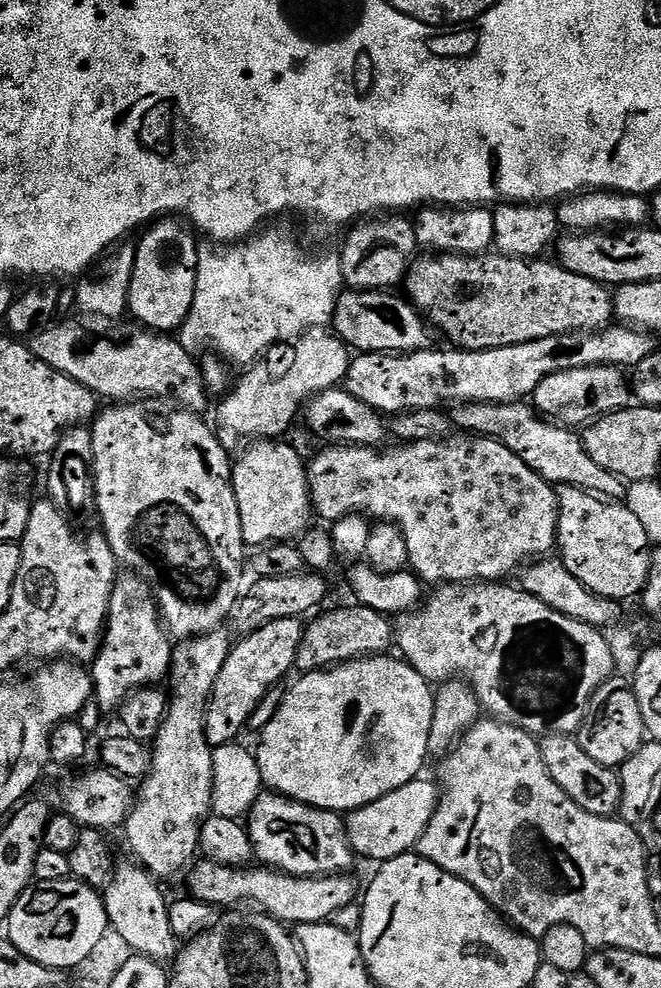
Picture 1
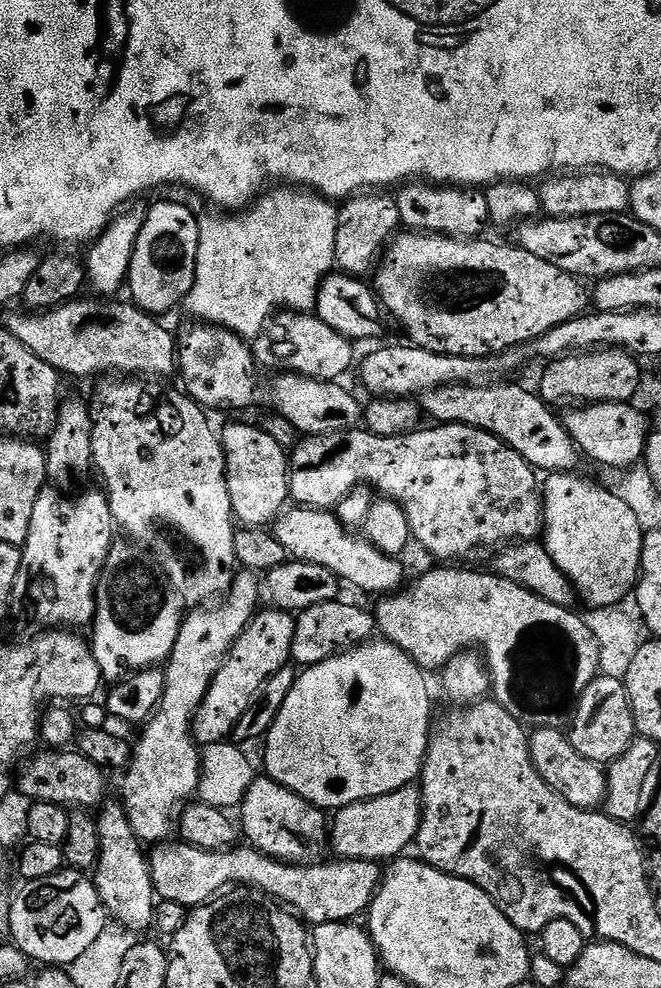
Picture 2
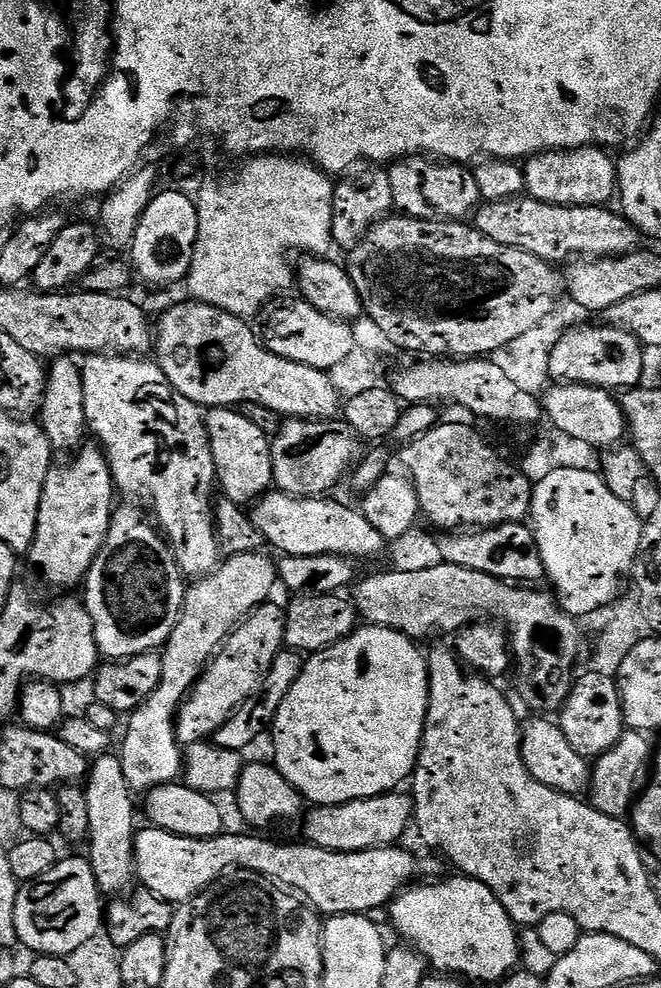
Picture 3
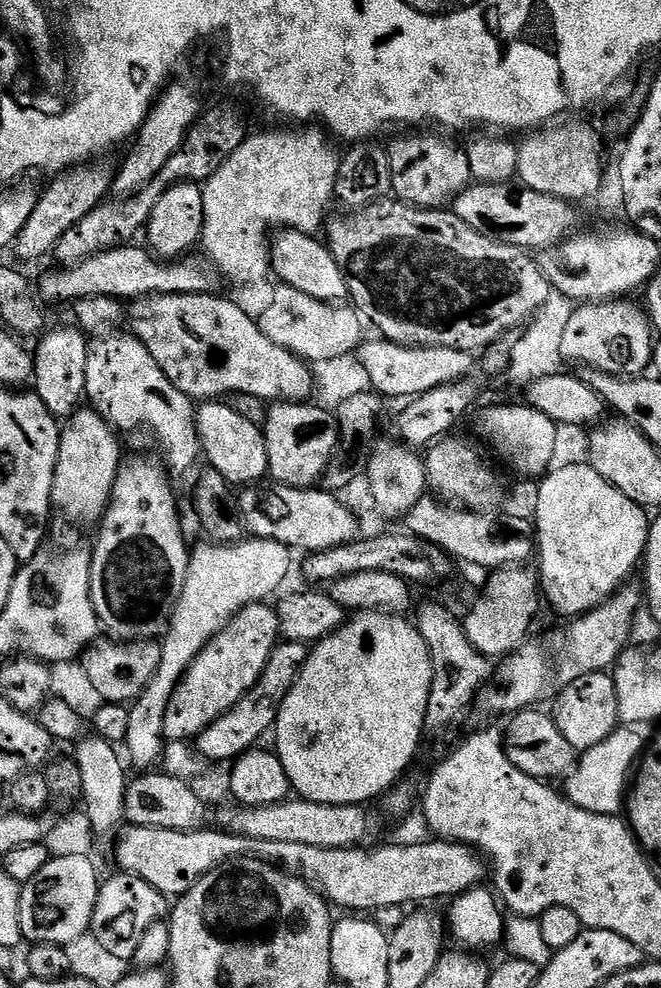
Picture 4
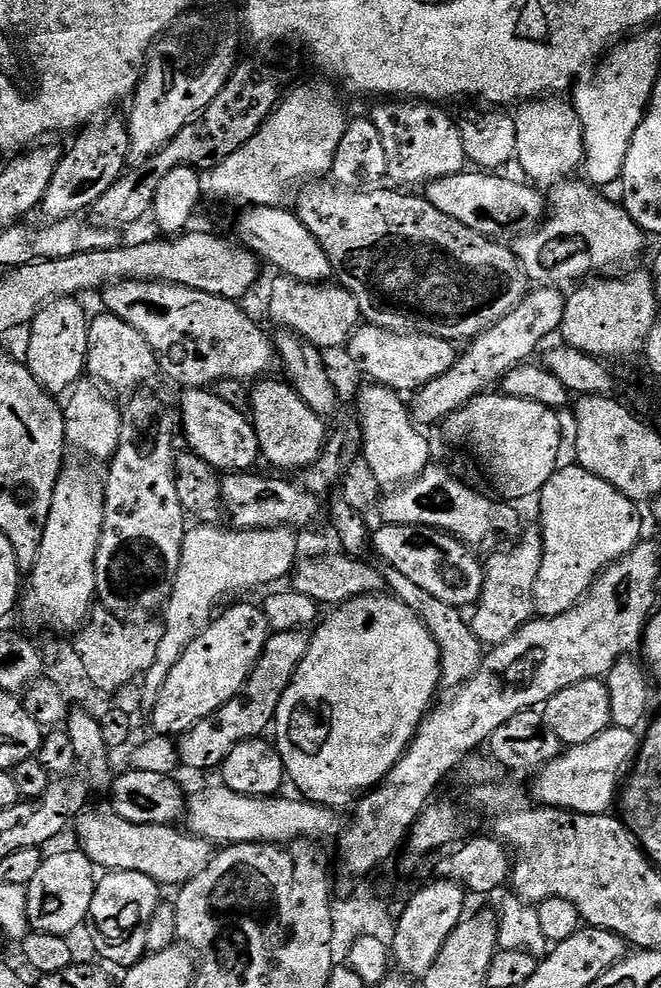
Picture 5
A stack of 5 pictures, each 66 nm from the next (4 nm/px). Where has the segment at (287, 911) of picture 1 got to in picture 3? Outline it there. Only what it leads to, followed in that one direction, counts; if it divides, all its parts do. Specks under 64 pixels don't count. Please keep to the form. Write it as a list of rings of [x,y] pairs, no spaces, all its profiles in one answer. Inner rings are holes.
[[[141,827],[136,833],[136,876],[139,883],[141,880],[144,883],[141,885],[159,900],[179,906],[204,892],[220,876],[236,869],[247,870],[276,881],[281,888],[291,890],[311,904],[321,917],[327,918],[346,914],[372,914],[375,908],[383,904],[384,907],[391,905],[417,878],[436,878],[441,875],[439,859],[419,860],[414,853],[407,852],[404,846],[335,852],[307,842],[283,844],[280,840],[267,840],[264,834],[228,835],[199,840],[161,828]]]

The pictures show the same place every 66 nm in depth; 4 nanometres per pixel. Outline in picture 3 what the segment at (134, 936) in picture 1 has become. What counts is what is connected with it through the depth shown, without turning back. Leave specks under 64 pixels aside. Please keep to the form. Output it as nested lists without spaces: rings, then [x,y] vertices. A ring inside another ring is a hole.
[[[105,754],[95,757],[91,761],[86,782],[84,792],[86,794],[87,809],[90,814],[89,830],[86,837],[86,845],[88,844],[86,858],[94,870],[101,893],[127,893],[124,891],[131,886],[132,880],[134,884],[134,877],[136,876],[136,833],[138,831],[138,823],[136,824],[136,804],[132,801],[134,793],[131,786],[126,782],[126,774],[122,774],[122,762],[119,755]]]

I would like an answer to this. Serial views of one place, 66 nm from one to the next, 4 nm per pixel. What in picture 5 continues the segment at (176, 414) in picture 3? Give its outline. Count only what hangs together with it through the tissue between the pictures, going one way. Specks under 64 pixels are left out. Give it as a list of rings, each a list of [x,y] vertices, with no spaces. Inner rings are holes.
[[[111,314],[103,315],[93,315],[88,322],[87,375],[113,393],[131,393],[147,385],[144,384],[147,380],[158,376],[156,355],[153,354],[152,347],[146,342],[146,338],[142,338],[142,334],[138,334],[138,330],[130,326],[130,322],[122,322],[122,318]]]

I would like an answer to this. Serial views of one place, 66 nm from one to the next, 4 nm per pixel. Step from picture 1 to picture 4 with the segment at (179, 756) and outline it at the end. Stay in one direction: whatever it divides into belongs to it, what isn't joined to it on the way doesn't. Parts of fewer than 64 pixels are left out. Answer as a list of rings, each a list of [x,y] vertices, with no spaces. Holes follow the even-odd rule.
[[[243,538],[235,544],[215,544],[213,542],[203,542],[191,549],[188,557],[188,573],[186,582],[182,586],[182,594],[176,603],[176,609],[172,615],[172,621],[168,623],[168,630],[162,637],[160,649],[162,650],[162,660],[158,662],[158,670],[154,678],[146,686],[146,690],[131,705],[129,714],[129,734],[126,741],[128,747],[127,759],[140,767],[140,770],[148,770],[161,763],[166,752],[166,741],[164,739],[164,718],[166,716],[166,706],[178,686],[178,682],[184,677],[184,672],[198,658],[198,654],[211,642],[220,631],[235,618],[236,613],[242,611],[247,604],[258,604],[267,601],[268,596],[275,597],[281,591],[284,579],[288,576],[288,571],[292,568],[293,553],[290,548],[280,541],[264,540],[255,538]]]

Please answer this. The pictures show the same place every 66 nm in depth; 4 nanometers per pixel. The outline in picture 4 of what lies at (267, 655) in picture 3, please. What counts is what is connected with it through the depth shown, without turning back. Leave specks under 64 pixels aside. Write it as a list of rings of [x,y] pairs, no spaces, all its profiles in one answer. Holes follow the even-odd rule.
[[[271,603],[247,604],[214,639],[190,662],[178,682],[164,718],[164,739],[168,742],[192,742],[226,710],[246,695],[262,678],[266,662],[281,639],[280,623]]]

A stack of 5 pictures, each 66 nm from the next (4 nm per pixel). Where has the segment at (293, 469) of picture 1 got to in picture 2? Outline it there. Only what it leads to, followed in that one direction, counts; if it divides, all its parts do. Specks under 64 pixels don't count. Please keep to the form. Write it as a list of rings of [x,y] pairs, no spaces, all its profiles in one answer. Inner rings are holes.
[[[228,424],[222,428],[224,461],[226,462],[226,486],[232,503],[232,514],[245,529],[271,525],[285,511],[284,503],[289,503],[290,456],[268,432],[255,428],[252,424]]]

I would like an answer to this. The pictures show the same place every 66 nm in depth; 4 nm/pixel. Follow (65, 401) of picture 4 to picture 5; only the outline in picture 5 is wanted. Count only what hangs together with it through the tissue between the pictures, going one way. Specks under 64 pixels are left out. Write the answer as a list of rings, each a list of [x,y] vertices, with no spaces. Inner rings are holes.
[[[76,298],[66,300],[54,300],[47,308],[41,308],[40,313],[32,319],[28,332],[28,357],[26,363],[28,369],[34,374],[34,378],[47,392],[53,394],[67,393],[85,375],[88,363],[88,322],[89,313],[84,313],[81,301]]]

